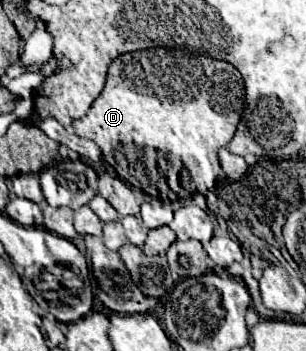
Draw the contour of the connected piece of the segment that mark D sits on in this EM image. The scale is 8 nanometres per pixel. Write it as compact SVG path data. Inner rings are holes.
M152 47L118 55L108 67L104 91L90 111L72 125L76 135L98 143L98 147L106 143L112 149L114 143L122 143L132 169L144 171L134 143L158 151L166 149L170 168L177 169L174 163L180 161L182 168L190 171L192 194L205 194L216 189L222 173L218 149L234 137L242 111L244 81L234 65L184 49Z

